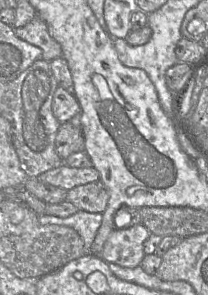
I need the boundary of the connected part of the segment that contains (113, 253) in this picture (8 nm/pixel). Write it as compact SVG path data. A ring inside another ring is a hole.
M141 223L126 229L115 229L106 240L100 257L106 263L124 268L138 267L145 256L143 246L149 235L149 230Z

